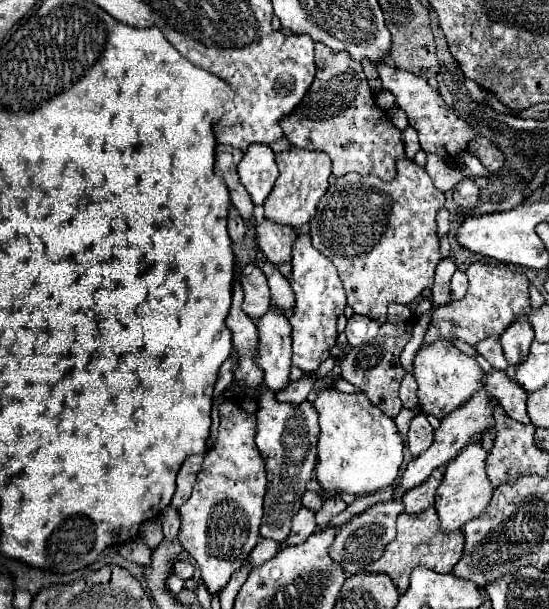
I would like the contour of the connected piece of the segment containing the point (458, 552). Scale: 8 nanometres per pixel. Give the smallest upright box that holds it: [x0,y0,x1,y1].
[365,507,465,593]

